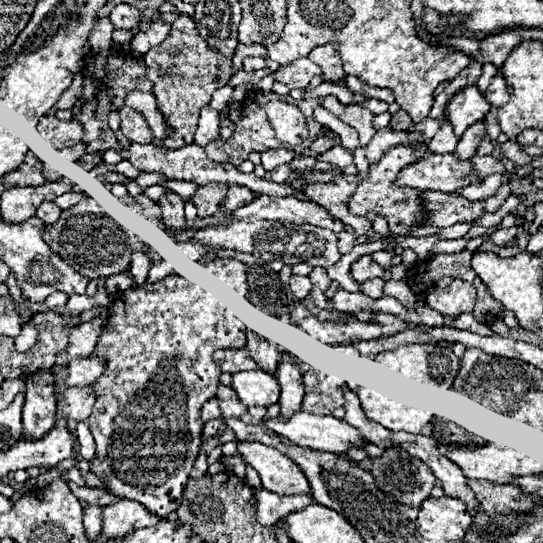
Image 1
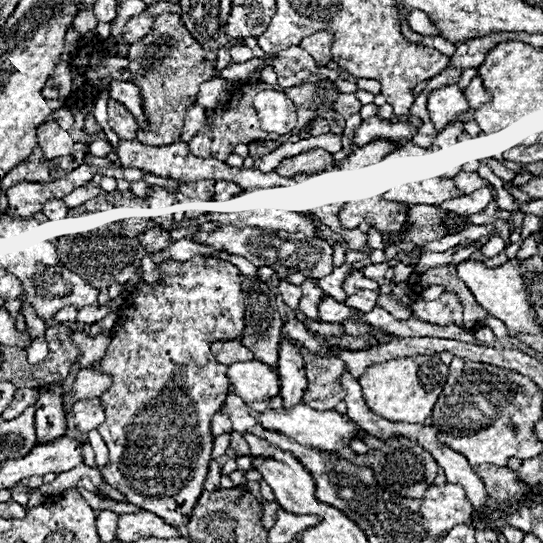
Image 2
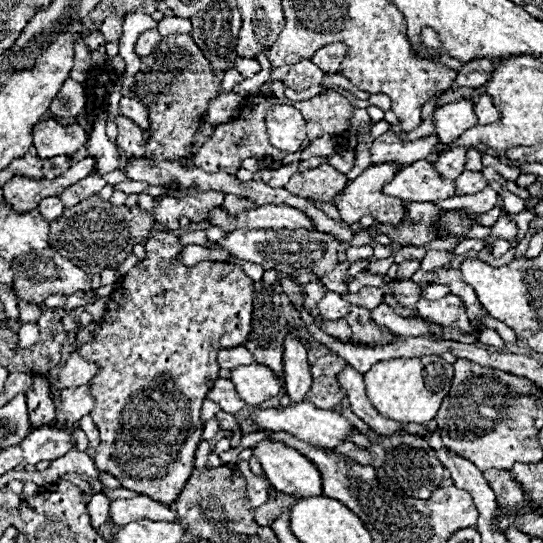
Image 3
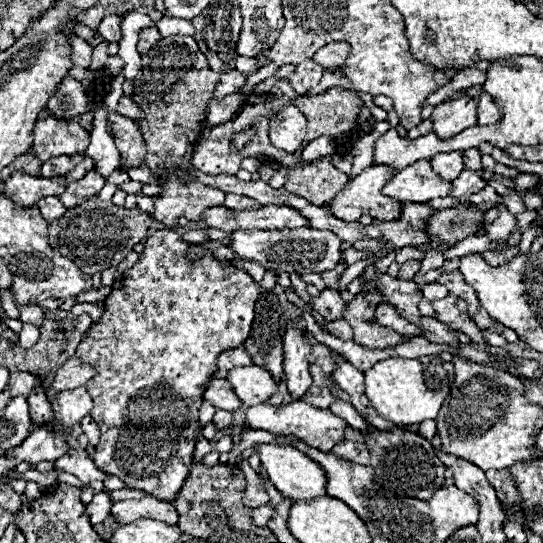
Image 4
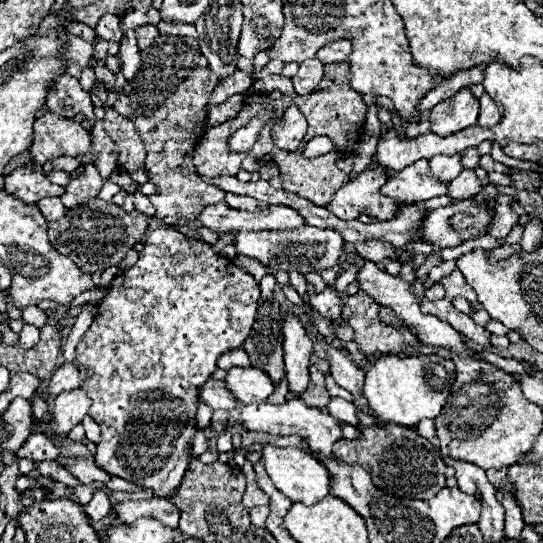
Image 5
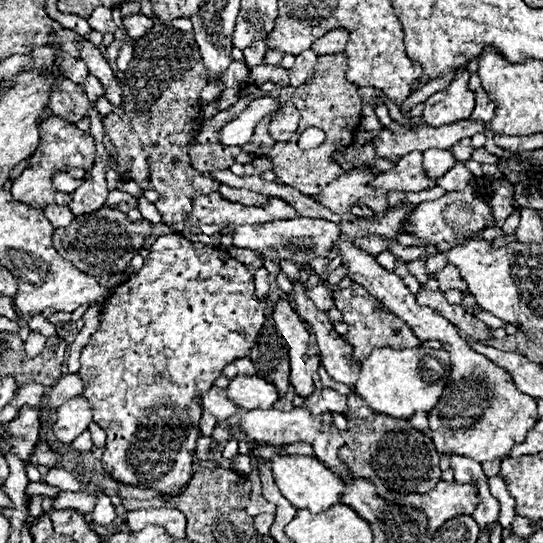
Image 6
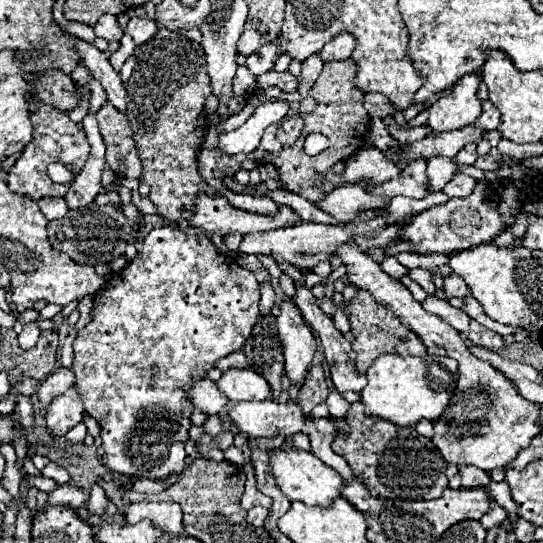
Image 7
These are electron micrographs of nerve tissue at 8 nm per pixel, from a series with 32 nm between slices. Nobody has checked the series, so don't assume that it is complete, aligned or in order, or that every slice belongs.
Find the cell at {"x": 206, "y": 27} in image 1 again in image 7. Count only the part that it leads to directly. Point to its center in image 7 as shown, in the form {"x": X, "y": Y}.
{"x": 224, "y": 27}

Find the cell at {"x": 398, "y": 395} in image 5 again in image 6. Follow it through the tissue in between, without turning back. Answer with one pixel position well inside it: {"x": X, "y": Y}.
{"x": 397, "y": 383}

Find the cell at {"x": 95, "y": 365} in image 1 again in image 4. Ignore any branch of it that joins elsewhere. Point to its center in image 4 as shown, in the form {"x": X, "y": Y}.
{"x": 74, "y": 374}

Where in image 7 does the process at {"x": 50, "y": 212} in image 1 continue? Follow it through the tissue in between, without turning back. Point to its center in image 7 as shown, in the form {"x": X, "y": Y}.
{"x": 55, "y": 208}

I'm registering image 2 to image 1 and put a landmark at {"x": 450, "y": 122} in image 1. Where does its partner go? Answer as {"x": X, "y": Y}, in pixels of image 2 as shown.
{"x": 432, "y": 119}

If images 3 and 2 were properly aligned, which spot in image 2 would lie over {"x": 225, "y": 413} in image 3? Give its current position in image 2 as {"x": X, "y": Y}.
{"x": 234, "y": 430}

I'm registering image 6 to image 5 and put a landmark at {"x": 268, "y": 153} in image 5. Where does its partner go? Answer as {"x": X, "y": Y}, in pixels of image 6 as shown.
{"x": 262, "y": 146}

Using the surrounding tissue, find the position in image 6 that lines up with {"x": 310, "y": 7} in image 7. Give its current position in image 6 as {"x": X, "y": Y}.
{"x": 304, "y": 0}

